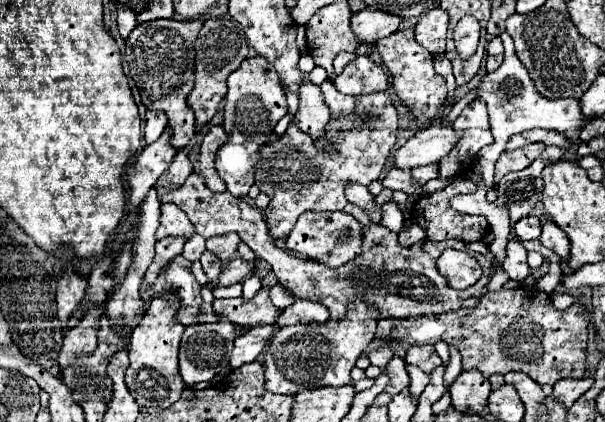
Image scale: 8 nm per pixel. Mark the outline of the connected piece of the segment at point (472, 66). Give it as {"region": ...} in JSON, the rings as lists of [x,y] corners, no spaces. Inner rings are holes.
{"region":[[[480,47],[478,53],[472,55],[468,61],[454,59],[454,53],[446,53],[446,57],[450,57],[450,55],[452,55],[450,61],[452,61],[452,69],[454,69],[456,83],[462,85],[462,81],[466,83],[466,81],[470,81],[470,79],[478,73],[478,69],[480,69],[480,65],[482,65],[482,57],[484,57],[484,47]]]}

